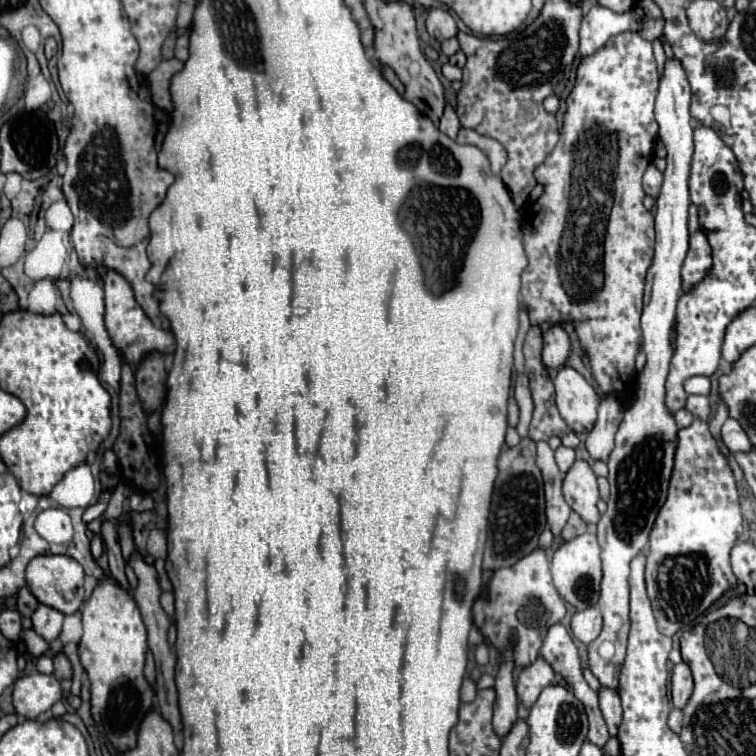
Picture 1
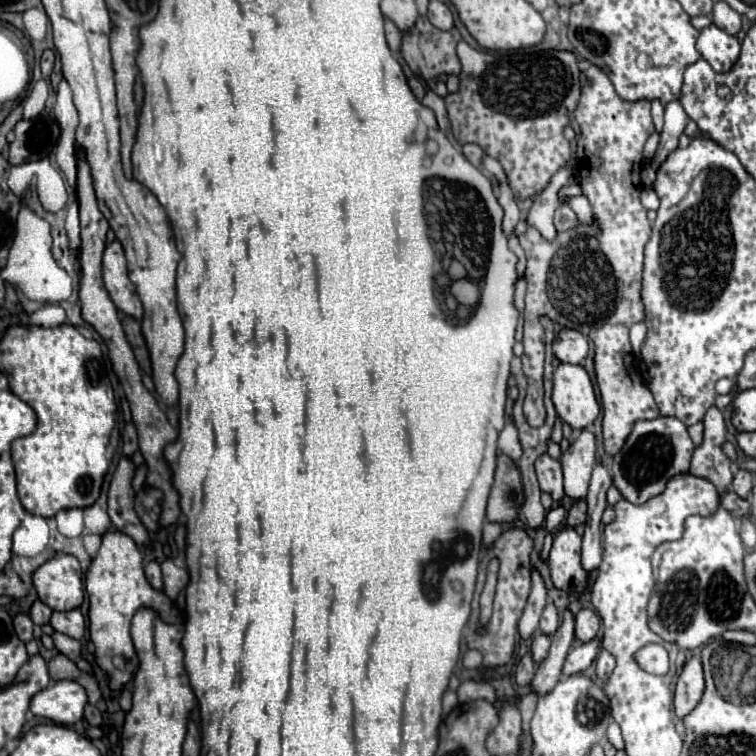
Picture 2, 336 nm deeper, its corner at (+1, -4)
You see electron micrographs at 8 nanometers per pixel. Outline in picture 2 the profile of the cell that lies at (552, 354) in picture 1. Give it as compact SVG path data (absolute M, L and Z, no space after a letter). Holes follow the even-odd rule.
M562 329L558 333L558 337L554 339L554 355L562 361L562 363L584 363L586 355L588 355L588 341L582 333L574 331L574 329Z

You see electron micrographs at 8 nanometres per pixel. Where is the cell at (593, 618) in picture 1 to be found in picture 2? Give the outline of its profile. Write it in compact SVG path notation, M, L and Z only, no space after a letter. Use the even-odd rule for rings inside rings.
M580 609L574 621L576 621L576 639L582 643L594 639L600 631L600 617L592 609Z

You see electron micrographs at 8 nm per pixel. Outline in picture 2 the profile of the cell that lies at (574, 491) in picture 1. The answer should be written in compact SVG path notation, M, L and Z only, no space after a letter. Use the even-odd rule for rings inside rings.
M580 431L578 439L570 445L568 451L564 451L560 459L564 471L564 493L574 501L584 499L588 493L590 473L596 461L594 453L594 435L590 431Z

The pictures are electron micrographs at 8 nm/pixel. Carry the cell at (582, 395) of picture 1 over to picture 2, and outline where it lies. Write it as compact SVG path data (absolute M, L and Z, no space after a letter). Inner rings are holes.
M560 363L556 367L552 401L558 417L576 431L588 429L600 413L592 381L580 365Z

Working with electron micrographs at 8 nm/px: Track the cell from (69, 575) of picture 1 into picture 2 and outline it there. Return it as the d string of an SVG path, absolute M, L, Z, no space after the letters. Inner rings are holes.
M58 555L40 565L32 577L38 599L52 611L78 609L84 601L82 569L76 557Z

